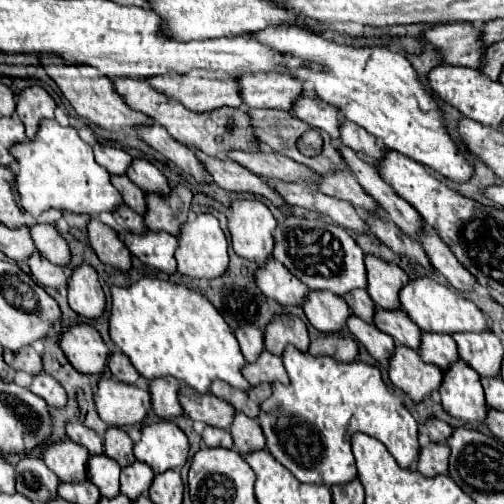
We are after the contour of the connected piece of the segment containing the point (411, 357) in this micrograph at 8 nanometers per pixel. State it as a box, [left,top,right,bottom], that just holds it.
[388,346,444,402]

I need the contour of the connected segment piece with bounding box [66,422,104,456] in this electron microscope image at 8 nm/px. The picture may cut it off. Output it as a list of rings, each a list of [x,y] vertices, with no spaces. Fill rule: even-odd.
[[[70,422],[70,424],[66,426],[66,434],[68,434],[68,438],[74,440],[76,444],[82,444],[84,448],[88,448],[88,452],[90,452],[92,456],[104,454],[102,438],[100,438],[94,430],[86,428],[84,424],[80,424],[80,422]]]

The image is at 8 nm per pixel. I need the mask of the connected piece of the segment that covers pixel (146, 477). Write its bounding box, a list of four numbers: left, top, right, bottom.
[120,462,154,500]

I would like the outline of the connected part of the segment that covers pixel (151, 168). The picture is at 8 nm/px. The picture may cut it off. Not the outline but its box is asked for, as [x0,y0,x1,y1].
[126,158,170,198]

